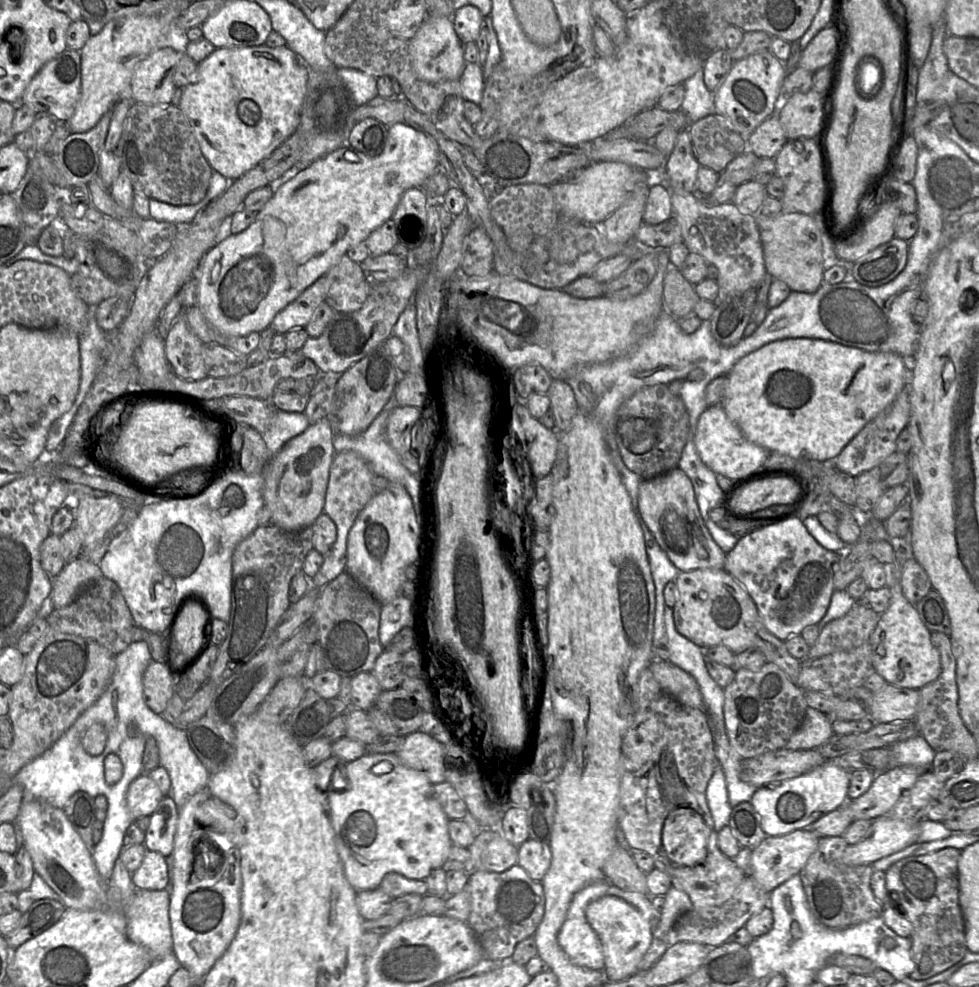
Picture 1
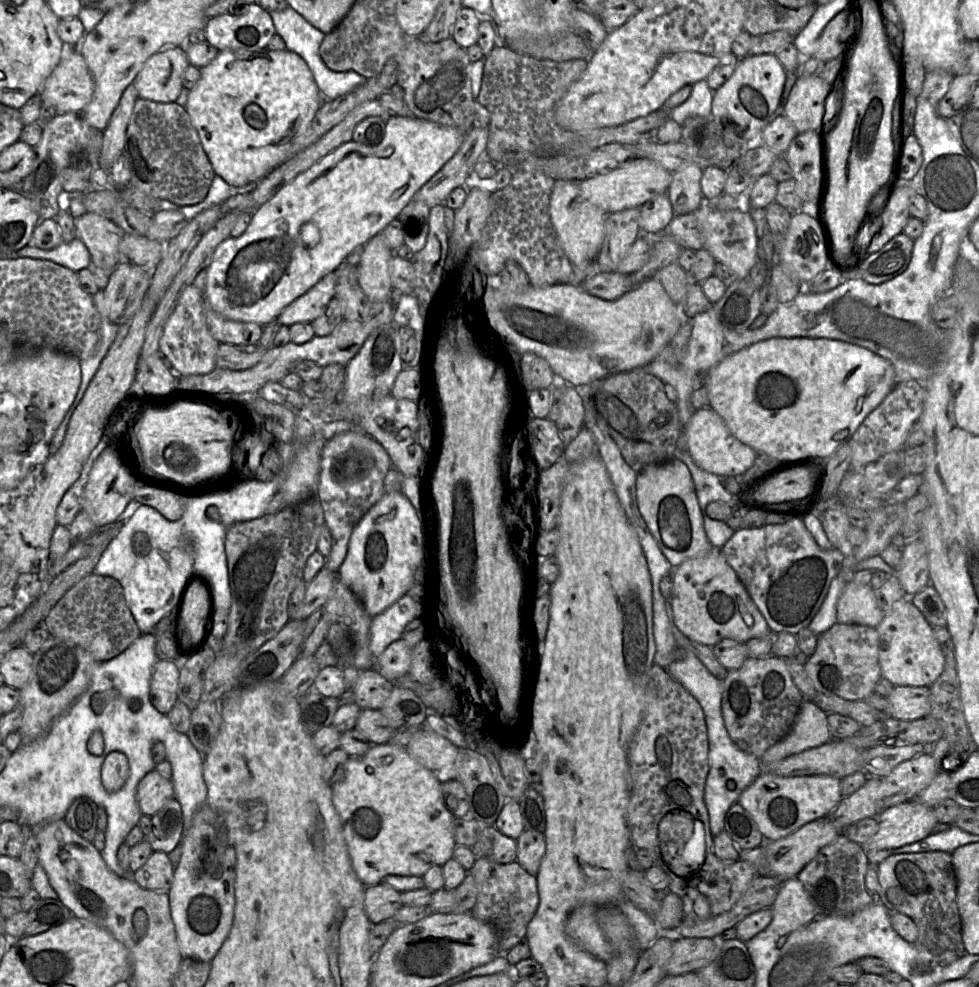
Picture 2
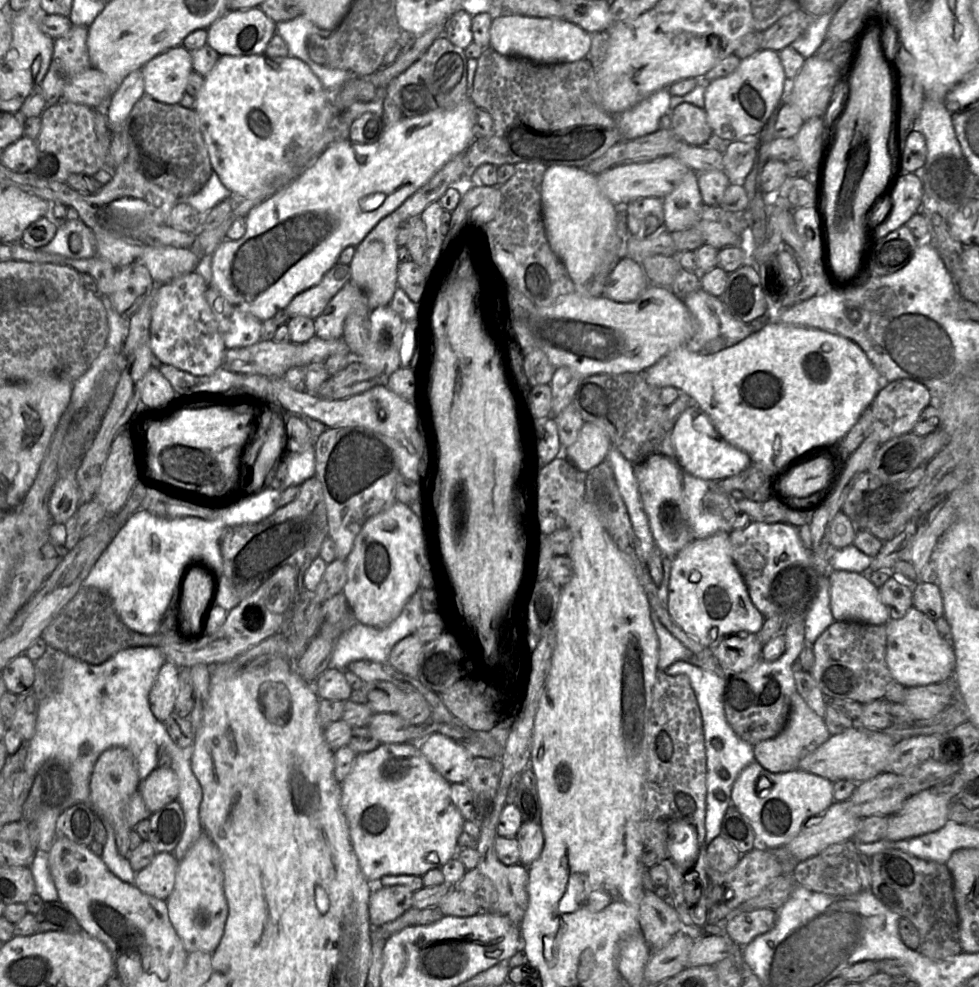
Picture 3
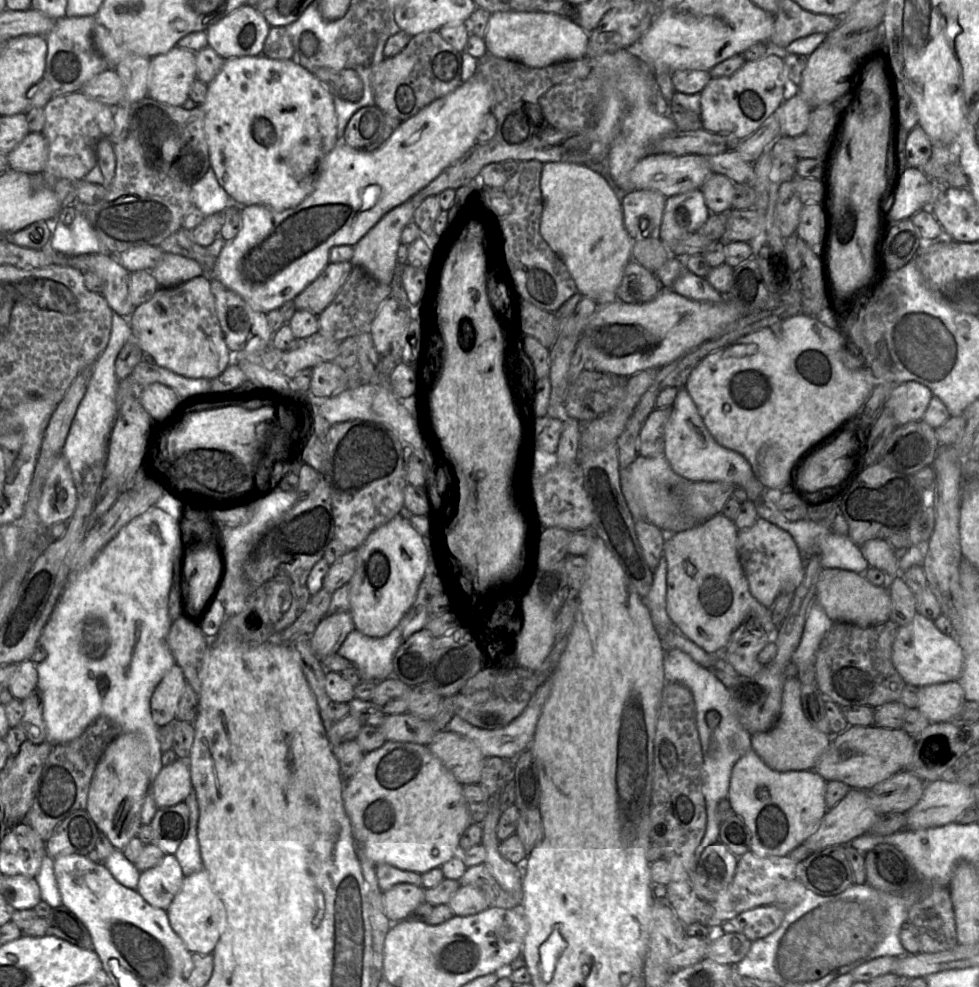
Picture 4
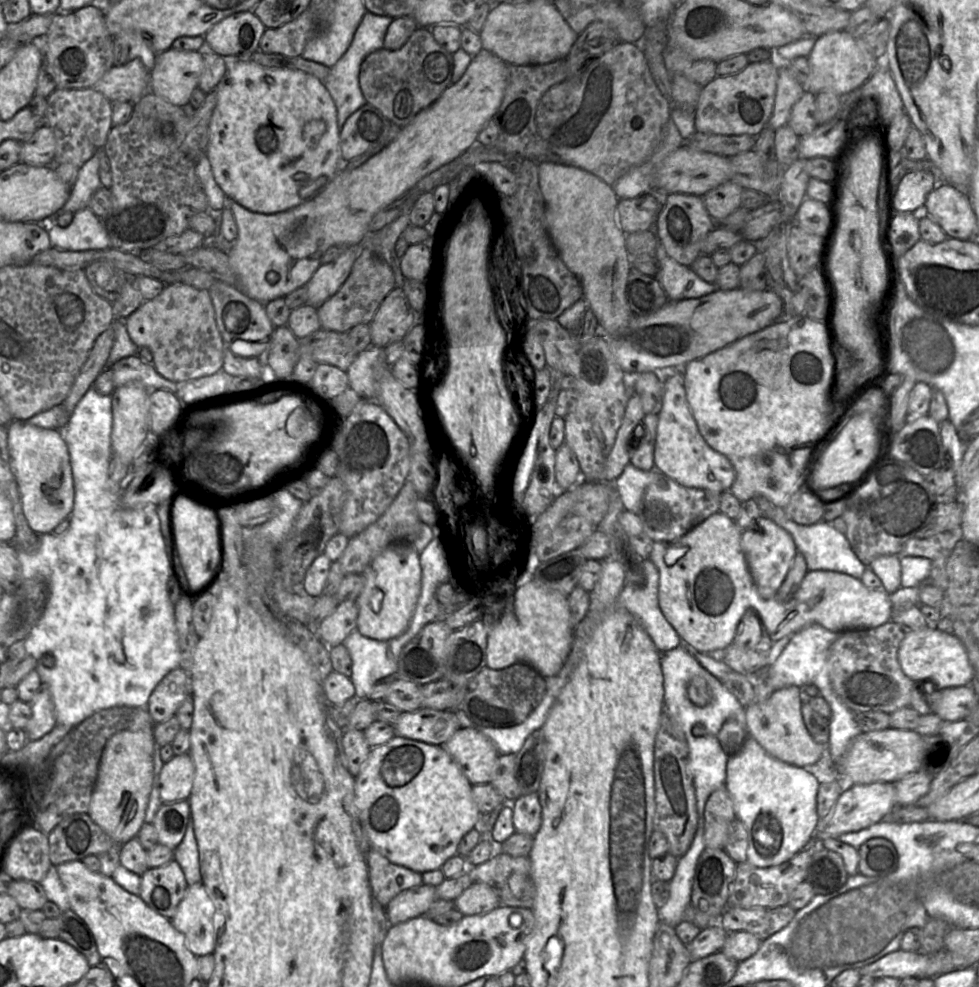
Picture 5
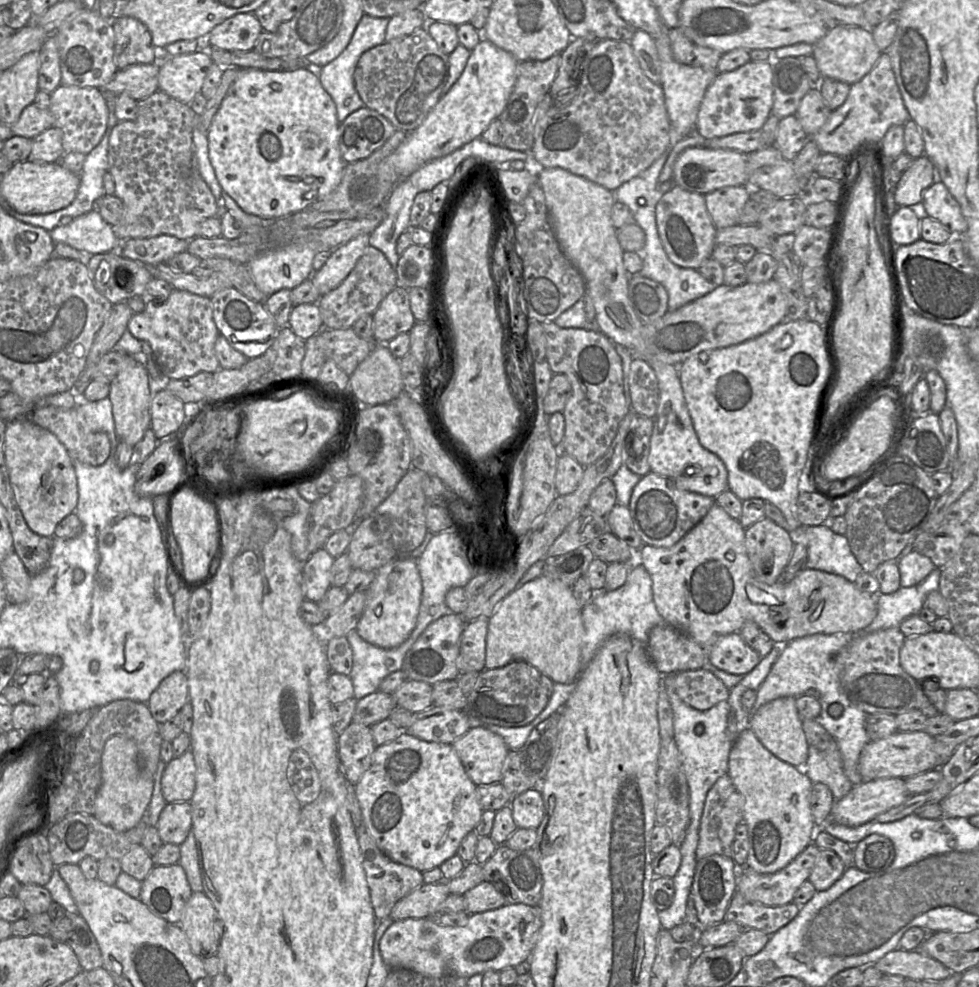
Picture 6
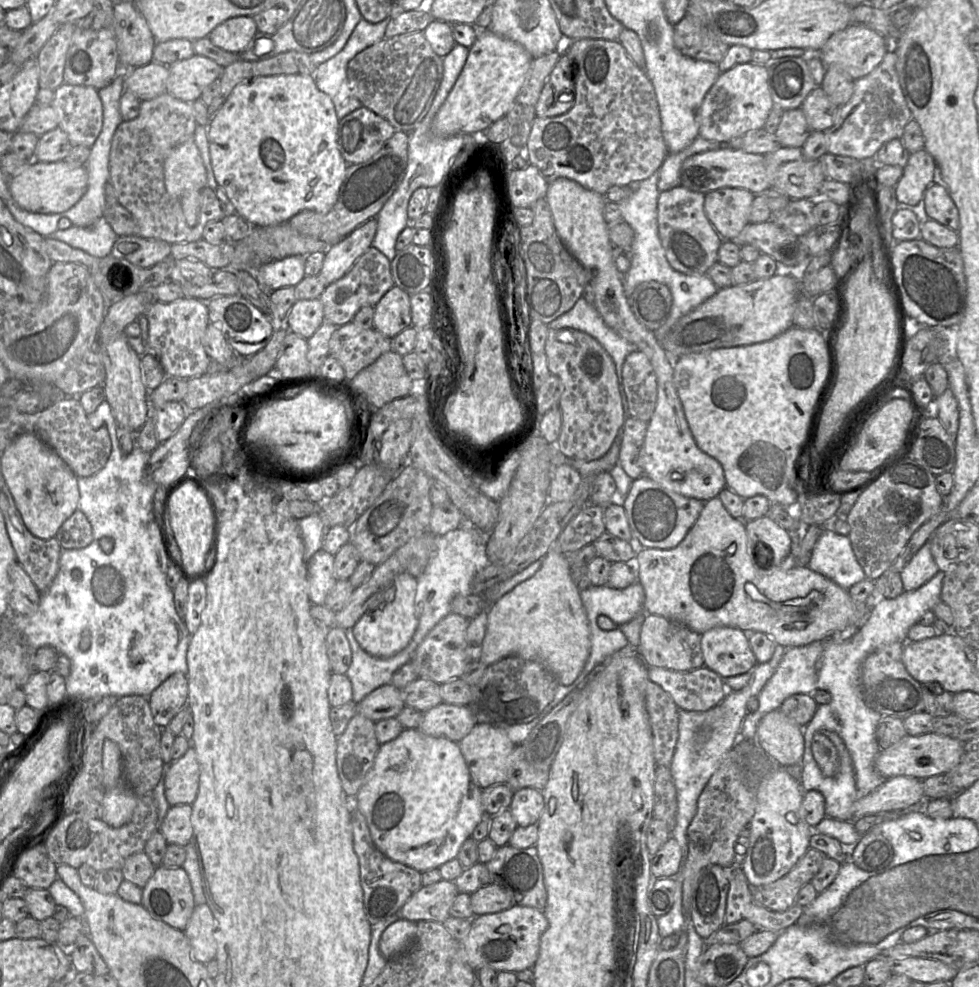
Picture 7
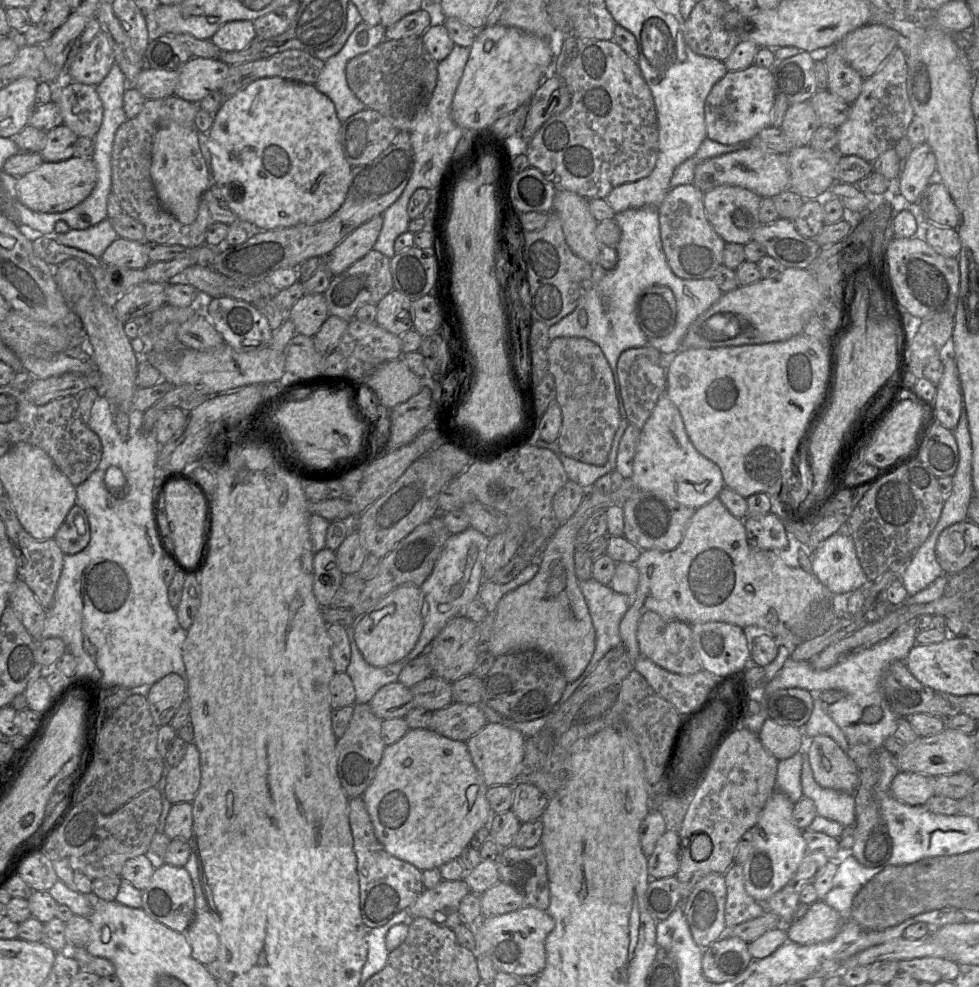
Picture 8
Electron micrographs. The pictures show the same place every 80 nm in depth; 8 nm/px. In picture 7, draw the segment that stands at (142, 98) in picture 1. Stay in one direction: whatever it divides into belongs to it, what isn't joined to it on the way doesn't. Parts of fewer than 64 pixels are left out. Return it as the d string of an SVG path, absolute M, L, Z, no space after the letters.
M194 54L168 66L166 92L181 101L193 103L200 99L209 84L220 79L223 69L213 60Z

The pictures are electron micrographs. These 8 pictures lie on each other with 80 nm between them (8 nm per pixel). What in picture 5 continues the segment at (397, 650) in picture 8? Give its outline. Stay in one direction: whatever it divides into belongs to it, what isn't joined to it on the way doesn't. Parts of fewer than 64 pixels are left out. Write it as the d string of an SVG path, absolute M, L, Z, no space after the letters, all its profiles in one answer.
M405 542L391 544L361 574L365 577L365 586L356 599L356 630L362 636L377 641L387 641L402 635L409 626L421 592L419 553Z

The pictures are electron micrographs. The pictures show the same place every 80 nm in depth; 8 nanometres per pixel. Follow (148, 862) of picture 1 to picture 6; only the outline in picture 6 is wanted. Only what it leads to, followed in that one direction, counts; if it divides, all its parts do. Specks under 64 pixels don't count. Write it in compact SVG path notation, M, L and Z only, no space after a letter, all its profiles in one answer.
M179 863L154 866L142 881L140 900L156 916L179 924L193 891Z

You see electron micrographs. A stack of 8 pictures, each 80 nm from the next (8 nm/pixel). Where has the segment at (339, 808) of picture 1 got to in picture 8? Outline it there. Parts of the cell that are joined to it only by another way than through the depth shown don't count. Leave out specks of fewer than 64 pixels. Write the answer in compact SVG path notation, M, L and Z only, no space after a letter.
M409 729L397 742L386 746L376 774L362 798L378 840L394 857L419 870L439 869L459 859L473 835L489 824L492 816L484 780L476 769L466 742L442 736L431 729Z

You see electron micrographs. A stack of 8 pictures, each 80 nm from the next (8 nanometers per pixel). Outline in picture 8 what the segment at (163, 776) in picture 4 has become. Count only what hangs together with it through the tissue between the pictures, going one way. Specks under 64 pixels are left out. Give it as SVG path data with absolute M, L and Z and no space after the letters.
M187 743L182 760L171 767L166 779L165 792L171 804L194 800L201 782L200 755L196 745Z

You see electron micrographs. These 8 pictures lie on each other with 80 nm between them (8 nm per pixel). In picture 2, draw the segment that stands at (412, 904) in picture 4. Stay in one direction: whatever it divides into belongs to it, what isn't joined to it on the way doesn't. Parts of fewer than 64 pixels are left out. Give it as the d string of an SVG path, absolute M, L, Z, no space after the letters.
M384 883L368 886L365 890L365 910L372 924L391 919L403 906L401 893Z

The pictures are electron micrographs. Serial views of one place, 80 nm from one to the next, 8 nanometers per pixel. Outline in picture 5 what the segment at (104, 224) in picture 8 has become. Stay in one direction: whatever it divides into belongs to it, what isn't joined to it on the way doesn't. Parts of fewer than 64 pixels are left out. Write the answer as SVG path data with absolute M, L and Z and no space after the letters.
M88 207L74 213L67 227L53 225L48 232L51 247L67 251L104 250L112 248L101 220Z

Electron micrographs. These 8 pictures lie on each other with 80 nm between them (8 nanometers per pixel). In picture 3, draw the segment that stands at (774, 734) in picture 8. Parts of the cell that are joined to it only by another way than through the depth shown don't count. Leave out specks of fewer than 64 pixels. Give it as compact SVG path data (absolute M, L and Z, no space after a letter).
M795 691L791 696L789 717L784 729L775 738L754 745L755 760L774 773L800 770L800 761L825 743L830 736L824 717L818 716L806 704L798 691Z

